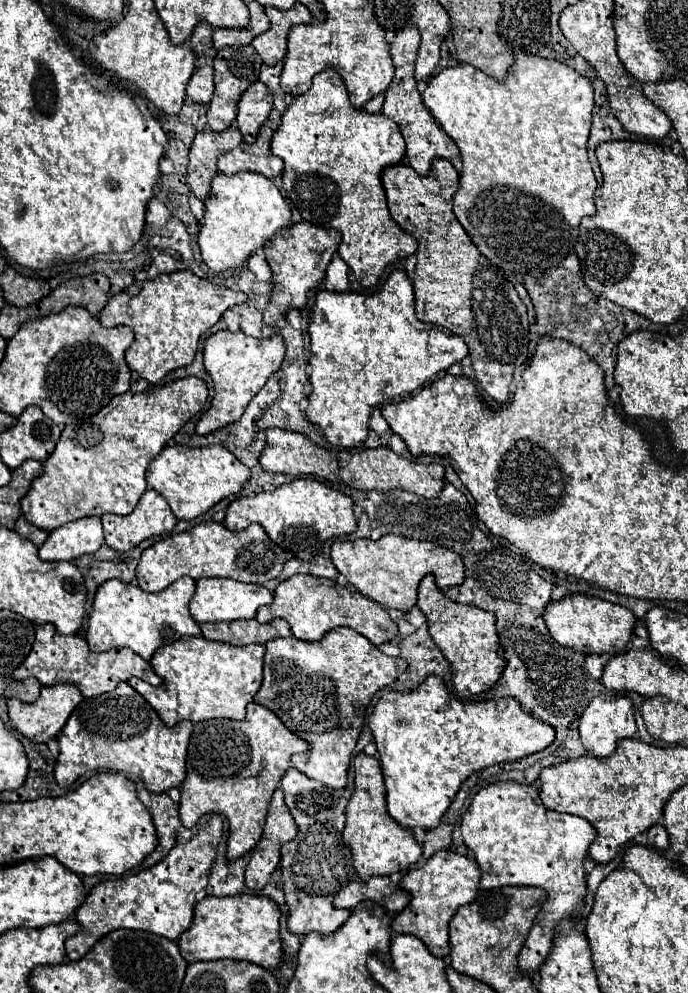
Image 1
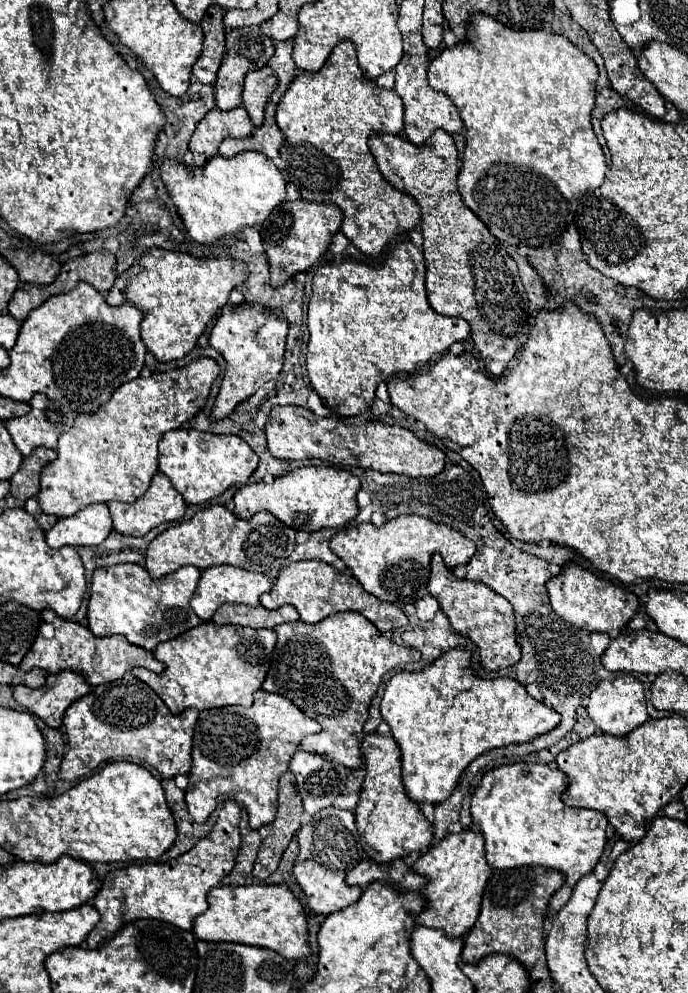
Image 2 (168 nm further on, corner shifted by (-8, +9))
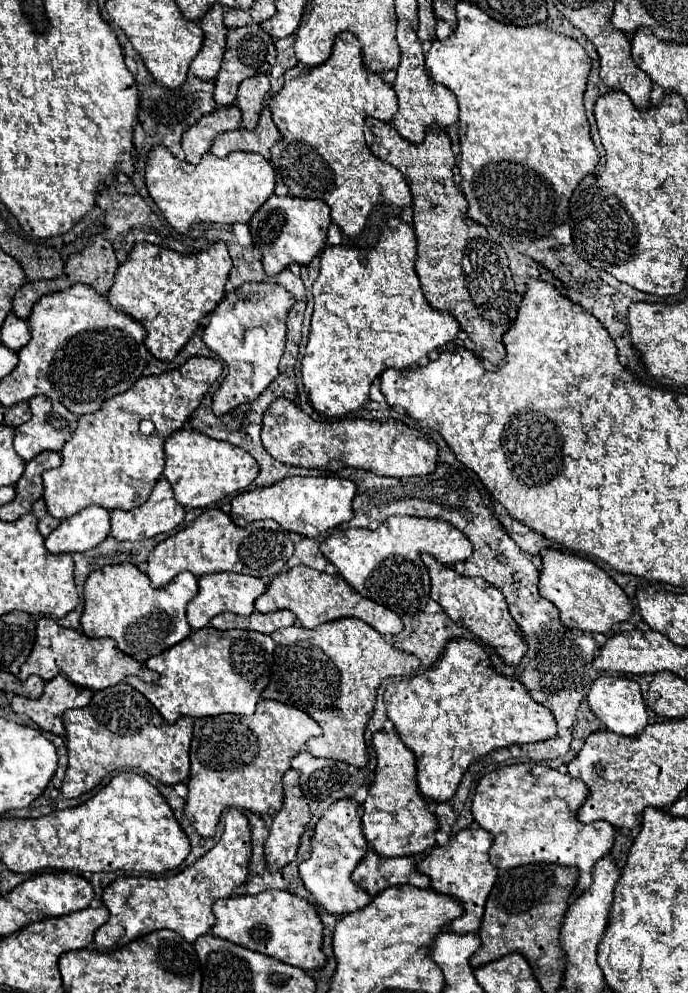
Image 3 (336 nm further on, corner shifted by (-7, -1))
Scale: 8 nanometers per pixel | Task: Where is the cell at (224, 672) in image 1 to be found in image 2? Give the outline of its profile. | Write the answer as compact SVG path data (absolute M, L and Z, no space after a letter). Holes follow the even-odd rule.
M205 621L187 633L159 643L153 651L155 659L165 665L161 675L145 671L143 667L135 667L131 673L145 681L169 707L171 713L181 713L189 707L195 709L213 709L227 705L253 705L253 693L261 689L267 671L261 667L269 667L269 659L275 647L275 633L269 629L251 629L237 625L215 625L213 621Z

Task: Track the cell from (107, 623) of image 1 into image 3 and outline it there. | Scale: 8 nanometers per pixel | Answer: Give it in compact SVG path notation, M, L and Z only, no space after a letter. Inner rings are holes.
M106 565L90 573L84 583L84 613L80 625L88 637L112 637L120 651L144 663L190 635L186 605L196 597L196 591L198 579L192 573L180 573L166 587L154 589L148 575L136 565Z

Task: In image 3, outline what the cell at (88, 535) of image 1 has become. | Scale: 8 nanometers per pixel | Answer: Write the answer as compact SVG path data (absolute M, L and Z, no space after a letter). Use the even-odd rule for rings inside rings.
M86 507L64 519L60 527L46 537L50 553L76 553L94 549L110 531L110 511L102 507Z

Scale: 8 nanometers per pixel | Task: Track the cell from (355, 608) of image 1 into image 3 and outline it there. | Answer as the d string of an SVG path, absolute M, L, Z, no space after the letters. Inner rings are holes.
M298 565L298 567L292 567L288 573L276 575L270 581L268 591L256 599L254 607L260 613L266 613L266 611L274 611L274 609L288 609L288 601L290 601L290 609L296 613L300 625L304 625L306 629L314 629L320 623L334 621L338 617L358 617L382 635L396 635L402 631L402 619L394 611L362 597L340 575L328 575L322 571L314 571L310 567Z

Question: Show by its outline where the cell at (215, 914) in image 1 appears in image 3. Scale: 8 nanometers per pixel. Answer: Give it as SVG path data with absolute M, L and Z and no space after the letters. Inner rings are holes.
M264 891L258 895L234 895L228 899L218 899L214 903L214 915L216 925L210 931L212 935L264 953L292 967L300 967L304 971L318 969L326 963L326 955L322 953L324 925L320 915L314 905L294 893Z

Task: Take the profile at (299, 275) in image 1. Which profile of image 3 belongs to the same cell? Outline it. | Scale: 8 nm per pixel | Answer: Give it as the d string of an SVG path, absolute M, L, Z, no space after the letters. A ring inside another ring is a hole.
M272 195L264 201L264 205L250 219L250 233L254 245L258 245L262 253L264 271L268 275L278 275L290 263L306 265L326 247L326 233L330 225L330 207L320 199L300 199L300 197L278 197Z

